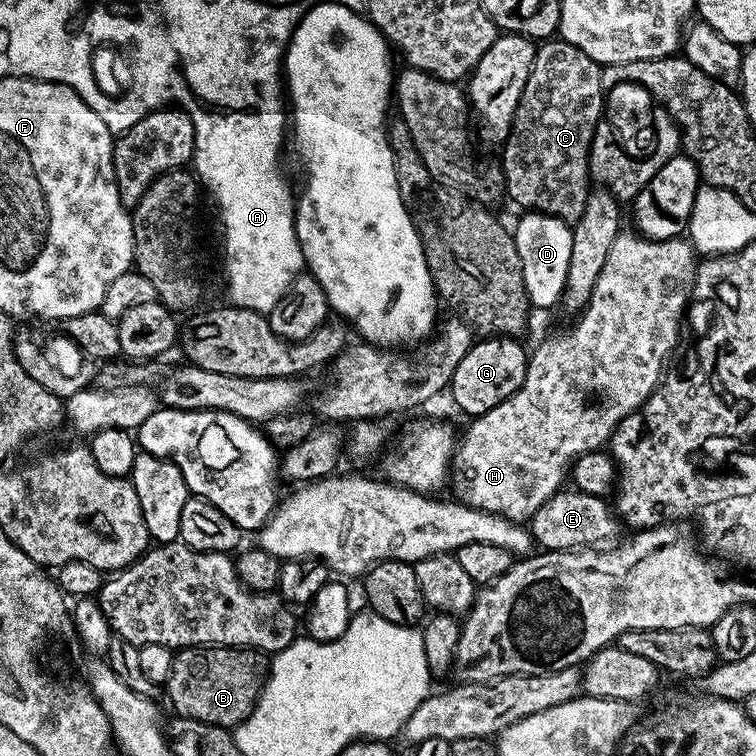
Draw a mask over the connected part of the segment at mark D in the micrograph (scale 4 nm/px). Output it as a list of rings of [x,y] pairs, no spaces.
[[[525,211],[524,217],[514,224],[518,258],[522,262],[522,278],[528,303],[533,309],[559,305],[566,286],[566,269],[570,266],[572,230],[563,220],[541,212]]]

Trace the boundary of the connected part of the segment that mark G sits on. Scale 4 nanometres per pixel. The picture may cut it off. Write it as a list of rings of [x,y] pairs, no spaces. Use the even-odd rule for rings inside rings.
[[[493,336],[480,338],[473,343],[471,350],[458,362],[452,375],[450,393],[452,400],[468,415],[475,418],[486,414],[506,398],[510,398],[522,386],[528,369],[529,353],[524,352],[519,339],[511,336]]]

